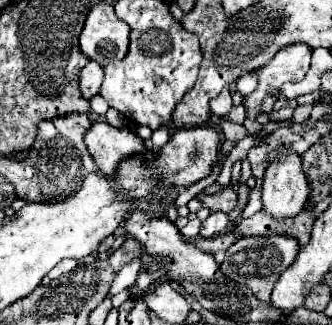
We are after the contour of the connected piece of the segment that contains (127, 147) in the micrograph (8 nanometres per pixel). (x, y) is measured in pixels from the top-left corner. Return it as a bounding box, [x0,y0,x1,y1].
[85,122,147,178]

